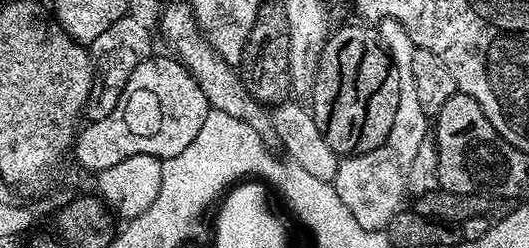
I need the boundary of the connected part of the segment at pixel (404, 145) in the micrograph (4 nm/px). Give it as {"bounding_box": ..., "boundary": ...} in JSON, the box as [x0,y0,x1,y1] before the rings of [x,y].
{"bounding_box":[333,20,431,232],"boundary":[[[395,20],[378,21],[377,31],[383,42],[383,46],[387,49],[388,56],[391,57],[393,72],[400,84],[400,100],[397,106],[397,114],[393,121],[391,132],[383,144],[369,153],[359,154],[355,156],[344,157],[340,159],[336,176],[333,181],[335,185],[335,193],[341,198],[341,202],[345,204],[346,209],[353,214],[353,218],[360,223],[361,228],[365,230],[373,230],[374,232],[384,231],[387,224],[395,217],[396,213],[402,207],[402,200],[406,199],[408,176],[413,161],[417,158],[417,153],[421,148],[421,143],[428,139],[431,124],[429,118],[421,110],[421,102],[417,102],[416,86],[413,79],[413,54],[415,53],[415,43],[407,37],[407,31]]]}

